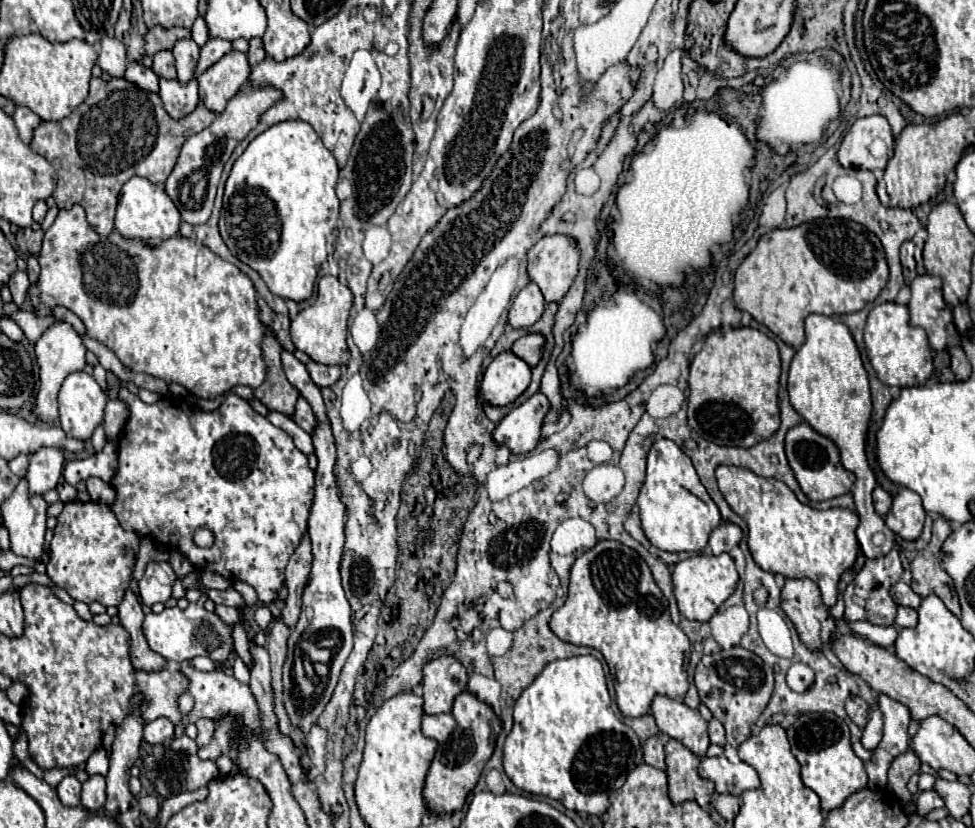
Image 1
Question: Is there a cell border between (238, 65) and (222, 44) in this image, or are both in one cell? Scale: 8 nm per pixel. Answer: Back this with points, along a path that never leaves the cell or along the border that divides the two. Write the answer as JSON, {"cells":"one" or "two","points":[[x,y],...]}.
{"cells":"two","points":[[195,76],[204,73],[208,67],[217,63],[226,53],[233,50]]}

